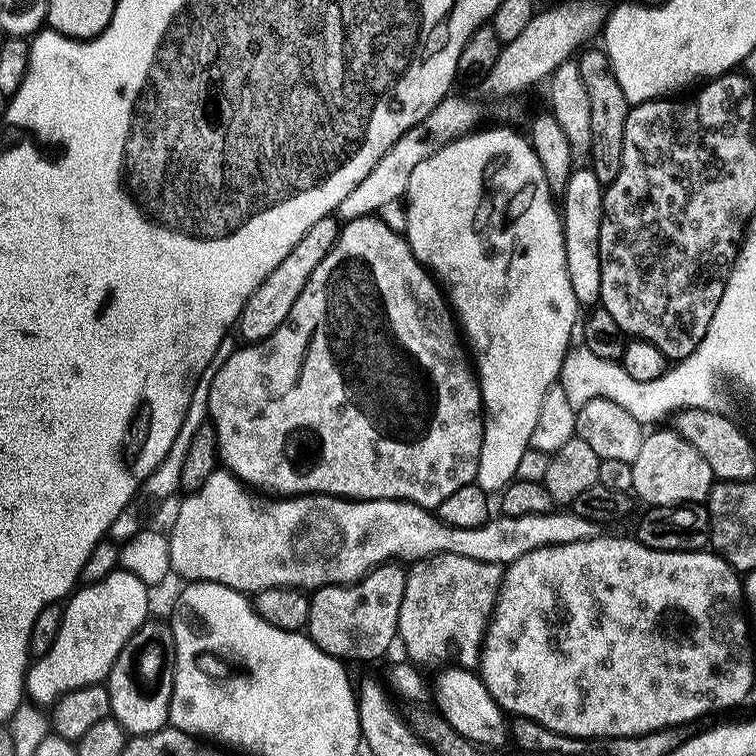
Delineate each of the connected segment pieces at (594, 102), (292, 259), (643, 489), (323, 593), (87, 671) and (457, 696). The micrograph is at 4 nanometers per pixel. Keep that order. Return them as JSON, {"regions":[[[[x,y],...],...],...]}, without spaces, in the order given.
{"regions":[[[[587,52],[583,53],[584,57],[579,57],[578,63],[582,70],[582,82],[586,82],[586,91],[590,93],[590,115],[594,134],[590,167],[598,182],[607,186],[618,182],[618,174],[622,174],[622,150],[626,142],[626,118],[630,105],[626,94],[622,94],[622,86],[618,86],[618,78],[614,78],[607,52]]],[[[329,218],[318,222],[318,226],[310,226],[302,242],[298,242],[294,250],[290,250],[282,266],[278,266],[278,270],[274,270],[274,274],[270,274],[270,278],[266,278],[266,282],[262,282],[258,290],[254,290],[238,321],[238,332],[245,336],[248,344],[261,344],[264,340],[269,340],[284,325],[286,318],[290,318],[294,302],[302,298],[302,290],[306,290],[310,278],[314,278],[314,270],[318,270],[318,266],[326,262],[326,254],[330,254],[330,250],[334,250],[334,246],[340,240],[342,224],[339,219],[337,220]]],[[[674,430],[645,435],[638,462],[632,465],[633,486],[631,491],[635,499],[644,506],[654,508],[676,508],[679,504],[707,505],[708,495],[712,493],[714,477],[710,462],[690,446]]],[[[367,583],[350,584],[334,588],[319,589],[311,597],[310,618],[306,635],[324,653],[333,656],[335,660],[349,662],[348,660],[380,660],[392,648],[392,643],[397,643],[400,635],[399,611],[384,612],[384,592],[380,588],[367,588]]],[[[117,569],[104,581],[79,589],[70,599],[64,610],[64,617],[55,644],[43,657],[39,657],[30,667],[25,677],[27,697],[41,708],[53,707],[66,693],[90,685],[105,683],[130,638],[149,621],[150,588],[130,572]]],[[[448,666],[434,680],[434,704],[446,722],[469,742],[482,749],[500,750],[510,744],[510,720],[503,708],[494,702],[490,690],[475,671],[459,666]]]]}

